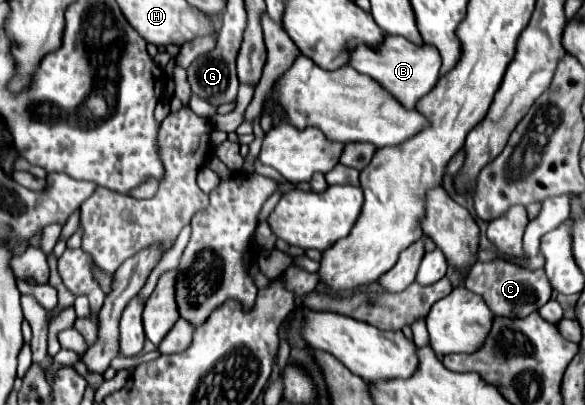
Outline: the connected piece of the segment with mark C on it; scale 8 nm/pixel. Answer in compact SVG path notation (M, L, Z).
M496 258L490 262L476 262L474 268L470 270L470 274L464 280L466 288L480 294L488 306L492 308L492 312L496 316L504 316L504 318L522 318L528 316L536 310L540 310L552 294L552 286L544 274L544 270L528 270L522 266L516 266L504 258Z

